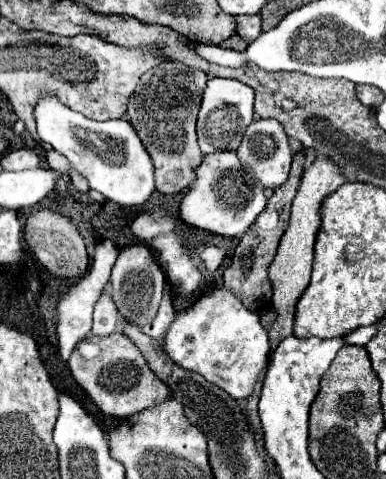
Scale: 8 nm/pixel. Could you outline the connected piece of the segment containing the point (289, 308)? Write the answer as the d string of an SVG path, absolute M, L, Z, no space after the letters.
M316 155L312 165L304 171L302 175L302 183L300 189L294 197L292 203L292 217L290 217L290 225L286 229L286 233L280 239L276 257L270 265L270 281L274 287L274 295L272 295L272 307L278 313L276 323L272 325L272 329L268 331L270 335L270 345L276 347L282 339L286 339L288 335L292 335L292 325L294 325L294 307L298 303L298 299L302 297L302 291L308 287L310 283L310 271L312 271L312 257L314 257L314 241L316 235L320 231L320 223L322 223L322 215L320 215L320 207L324 203L324 199L328 195L332 195L340 185L348 183L348 179L344 179L342 171L336 167L336 163L332 163L332 159L324 159L324 155Z

